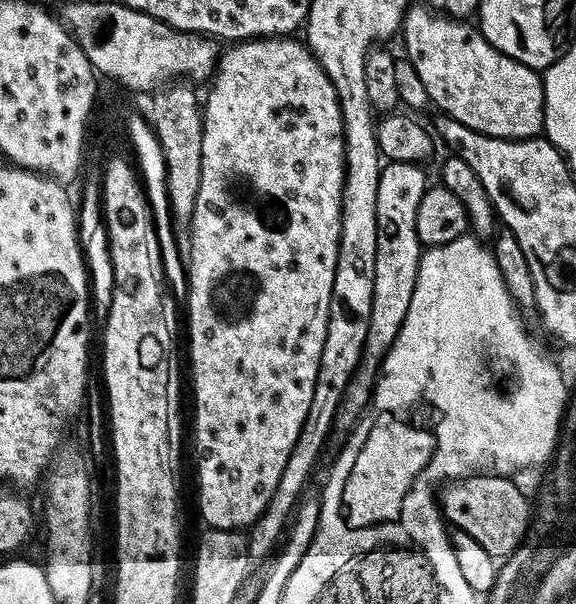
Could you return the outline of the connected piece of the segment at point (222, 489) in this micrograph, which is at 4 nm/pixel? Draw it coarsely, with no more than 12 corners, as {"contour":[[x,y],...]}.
{"contour":[[297,38],[220,53],[189,219],[197,504],[267,510],[344,197]]}

